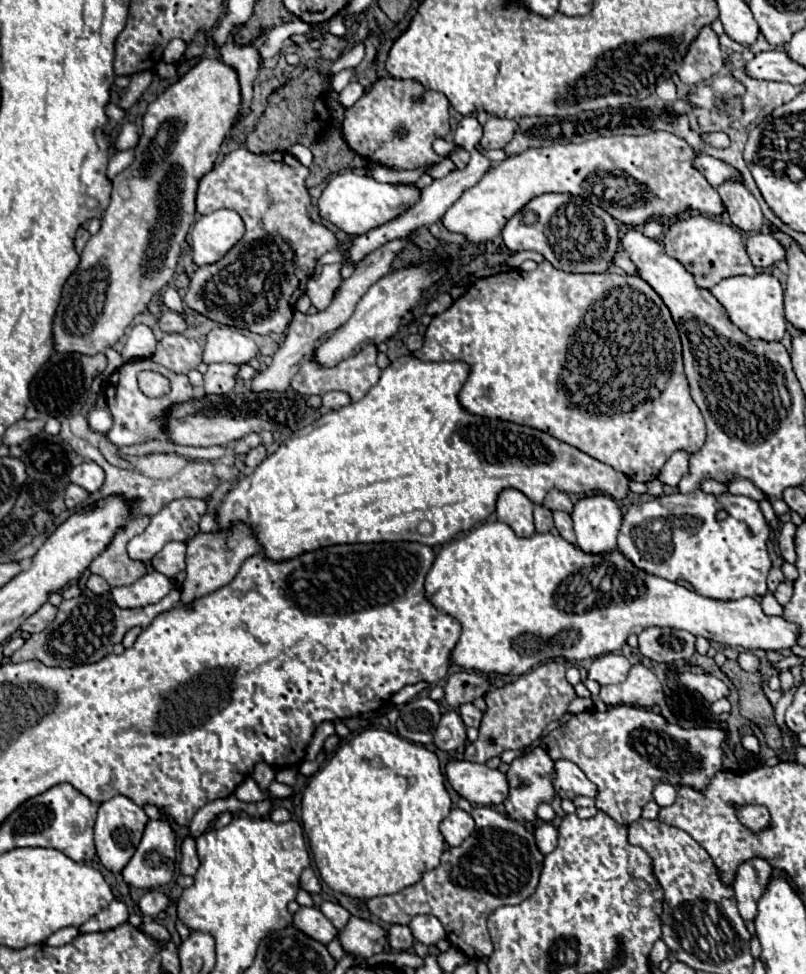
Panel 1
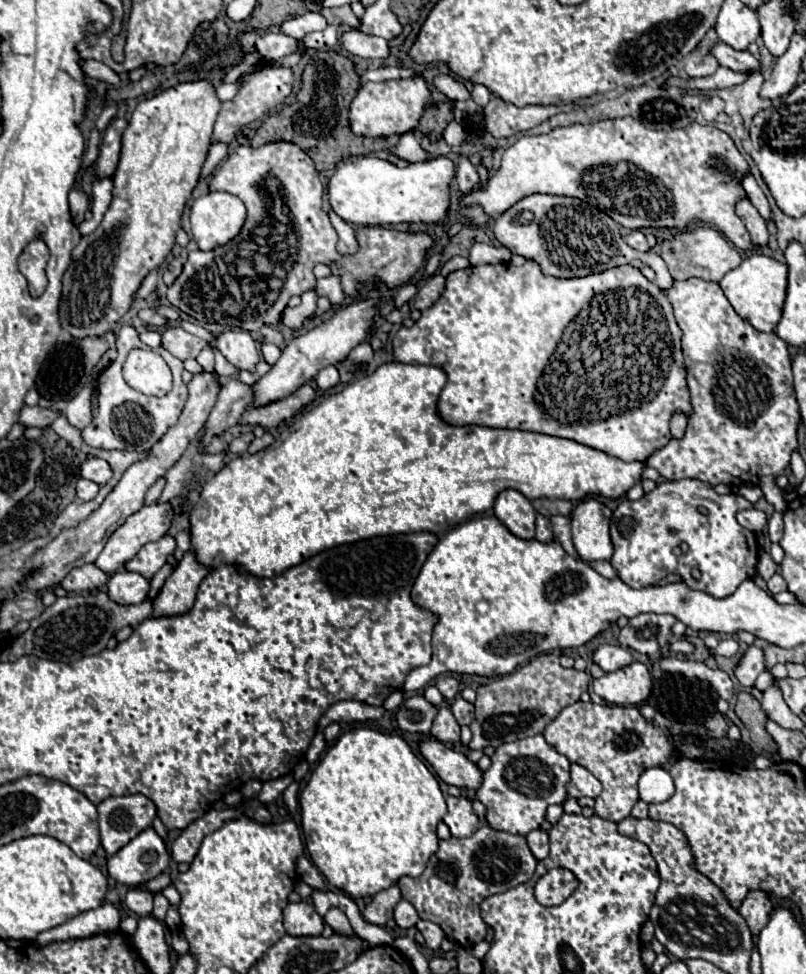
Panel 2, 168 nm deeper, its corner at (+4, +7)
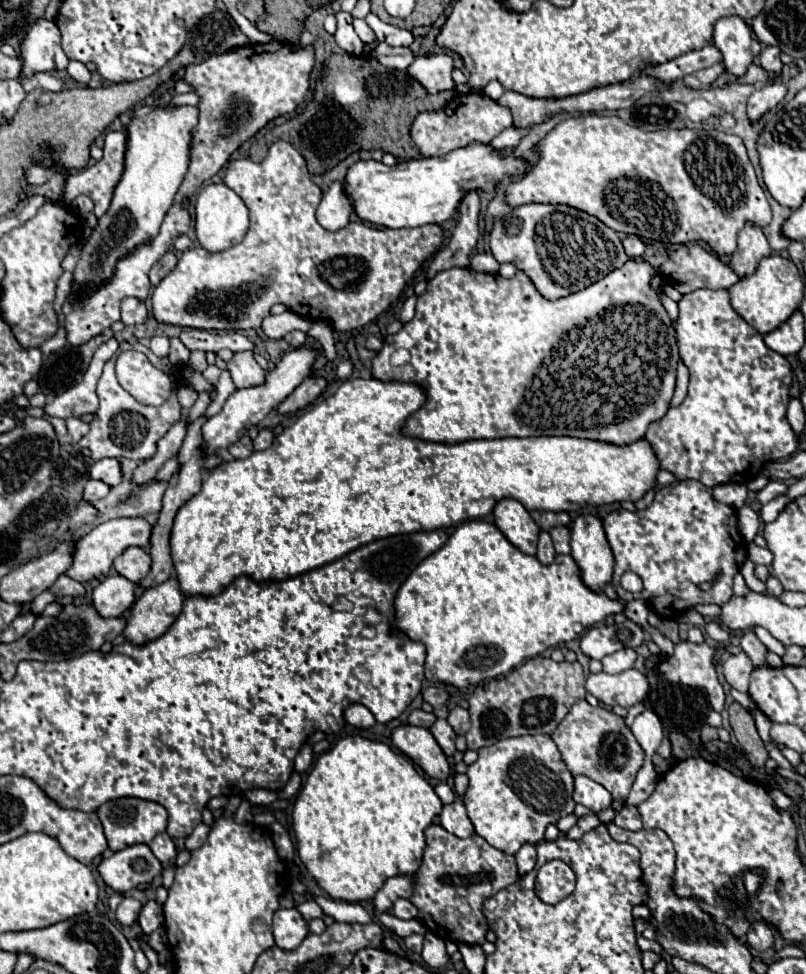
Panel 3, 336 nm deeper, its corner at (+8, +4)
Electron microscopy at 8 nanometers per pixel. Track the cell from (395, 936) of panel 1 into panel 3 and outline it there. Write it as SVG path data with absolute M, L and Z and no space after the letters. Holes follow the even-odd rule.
M398 899L396 903L394 903L394 907L392 907L392 913L398 917L398 919L404 919L404 921L408 921L408 919L416 919L416 907L408 901L408 899Z

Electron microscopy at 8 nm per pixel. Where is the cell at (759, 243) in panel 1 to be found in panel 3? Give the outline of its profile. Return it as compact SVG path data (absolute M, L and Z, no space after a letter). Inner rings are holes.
M578 115L578 117L568 117L562 123L558 123L538 145L536 145L536 153L538 153L538 161L532 165L532 169L528 169L524 173L522 179L512 181L506 187L506 203L510 207L518 207L518 205L526 205L526 203L564 203L576 209L582 209L594 217L598 217L602 223L606 223L610 229L614 231L622 231L622 233L636 233L642 239L654 239L654 241L664 241L664 243L694 243L694 241L706 241L718 255L732 255L736 251L736 237L738 231L744 227L746 221L752 221L760 227L766 227L766 195L762 191L762 187L758 185L754 167L746 155L746 147L742 143L740 137L736 135L728 135L716 129L664 129L664 131L642 131L636 127L630 127L626 121L622 121L620 117L602 117L602 115Z

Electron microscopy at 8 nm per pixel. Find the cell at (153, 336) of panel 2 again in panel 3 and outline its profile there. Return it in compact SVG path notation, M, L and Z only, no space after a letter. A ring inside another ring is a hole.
M154 335L150 339L150 351L154 355L158 355L158 357L166 357L168 355L168 347L170 347L170 343L168 343L166 335Z

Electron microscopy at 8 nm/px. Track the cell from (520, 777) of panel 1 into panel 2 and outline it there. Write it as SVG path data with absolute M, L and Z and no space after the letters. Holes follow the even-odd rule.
M542 734L498 746L490 760L492 764L476 790L476 800L486 806L484 818L494 830L526 836L542 826L548 806L564 804L568 798L566 782L570 778L570 762L554 746L548 746Z

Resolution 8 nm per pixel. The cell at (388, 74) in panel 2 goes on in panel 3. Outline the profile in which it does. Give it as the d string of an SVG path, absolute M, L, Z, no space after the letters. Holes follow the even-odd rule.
M446 53L434 57L416 57L414 63L406 69L410 77L414 77L428 93L440 91L456 91L456 83L452 79L452 57Z

